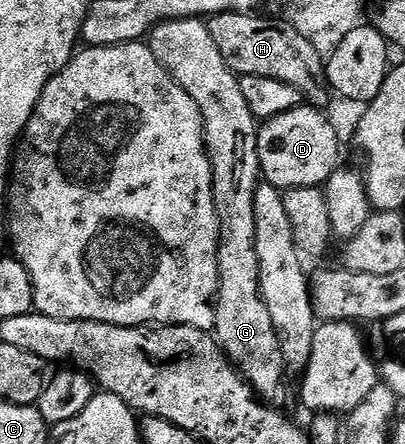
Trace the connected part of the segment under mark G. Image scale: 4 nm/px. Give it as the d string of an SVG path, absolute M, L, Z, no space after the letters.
M170 19L159 23L149 32L149 46L153 57L157 57L159 64L175 78L177 85L181 85L181 89L185 89L185 93L193 97L203 118L203 141L207 145L207 156L211 162L213 197L219 222L219 294L215 300L213 334L220 349L239 370L239 374L255 388L260 399L272 405L278 404L278 399L283 395L285 368L281 345L277 345L277 333L273 329L273 321L269 317L269 309L265 305L259 284L253 221L253 201L261 182L257 149L260 124L249 109L249 101L245 101L245 93L241 93L240 76L231 71L225 57L221 57L221 49L217 49L217 44L213 42L213 33L209 33L203 19Z

